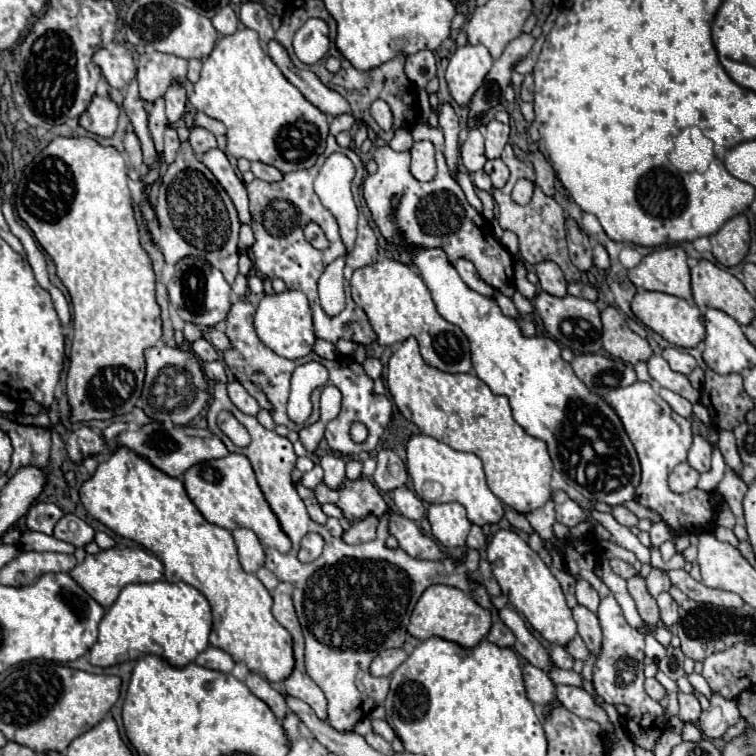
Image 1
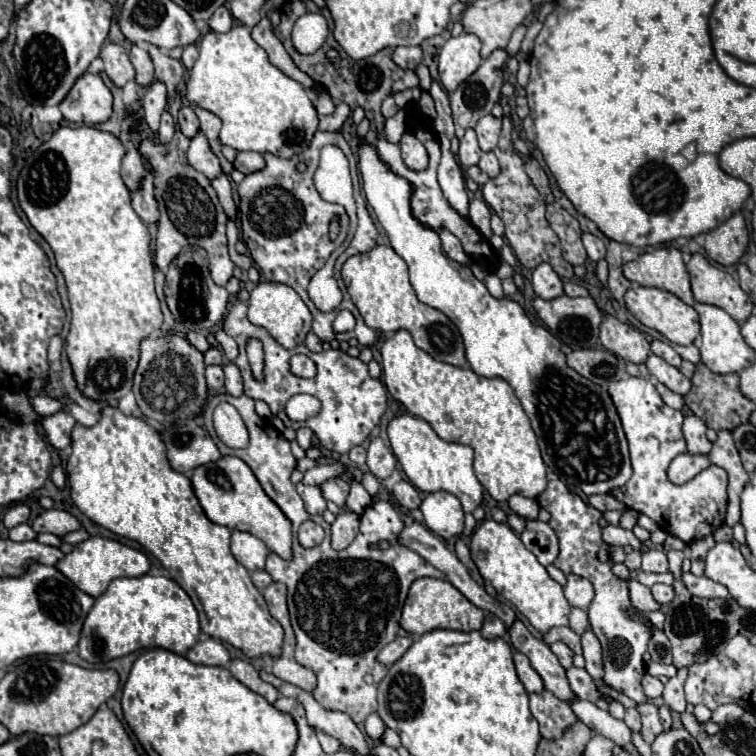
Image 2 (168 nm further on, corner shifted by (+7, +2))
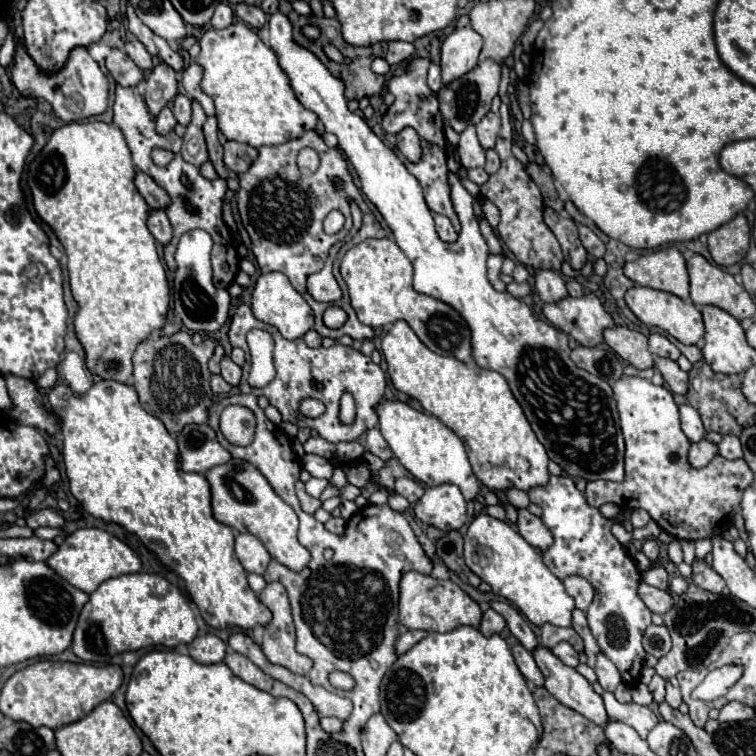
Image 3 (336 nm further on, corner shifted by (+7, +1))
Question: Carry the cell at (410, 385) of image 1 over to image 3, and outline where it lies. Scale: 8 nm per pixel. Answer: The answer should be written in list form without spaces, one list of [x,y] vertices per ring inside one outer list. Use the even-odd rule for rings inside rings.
[[[396,321],[384,335],[382,355],[388,363],[392,385],[420,401],[426,413],[438,417],[464,441],[474,475],[490,491],[530,491],[546,485],[546,449],[536,439],[520,403],[514,399],[506,379],[500,373],[468,367],[454,357],[436,355],[416,337],[406,321]]]

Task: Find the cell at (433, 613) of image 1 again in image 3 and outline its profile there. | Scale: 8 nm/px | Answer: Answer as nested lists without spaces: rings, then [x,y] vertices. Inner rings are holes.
[[[410,571],[400,581],[400,623],[406,629],[422,629],[434,633],[446,633],[450,629],[470,625],[478,627],[482,611],[474,599],[470,599],[454,581],[438,581],[430,575]]]

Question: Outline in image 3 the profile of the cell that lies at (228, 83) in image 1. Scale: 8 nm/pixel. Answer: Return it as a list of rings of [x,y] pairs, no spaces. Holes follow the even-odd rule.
[[[244,21],[232,23],[226,29],[208,29],[198,43],[202,49],[196,63],[204,69],[202,91],[214,101],[218,127],[226,139],[246,143],[258,149],[264,145],[282,145],[286,141],[298,139],[302,137],[302,133],[316,127],[318,117],[296,99],[290,79],[278,65],[276,53],[270,47],[266,47],[258,37],[258,33],[252,27],[248,27]]]

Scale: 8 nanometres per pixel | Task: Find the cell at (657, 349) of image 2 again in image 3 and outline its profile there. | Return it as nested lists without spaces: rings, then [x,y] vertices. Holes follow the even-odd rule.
[[[652,333],[648,337],[648,345],[650,345],[650,353],[656,355],[656,357],[668,357],[672,361],[678,361],[680,357],[680,351],[674,343],[670,343],[666,337],[658,335],[658,333]]]

